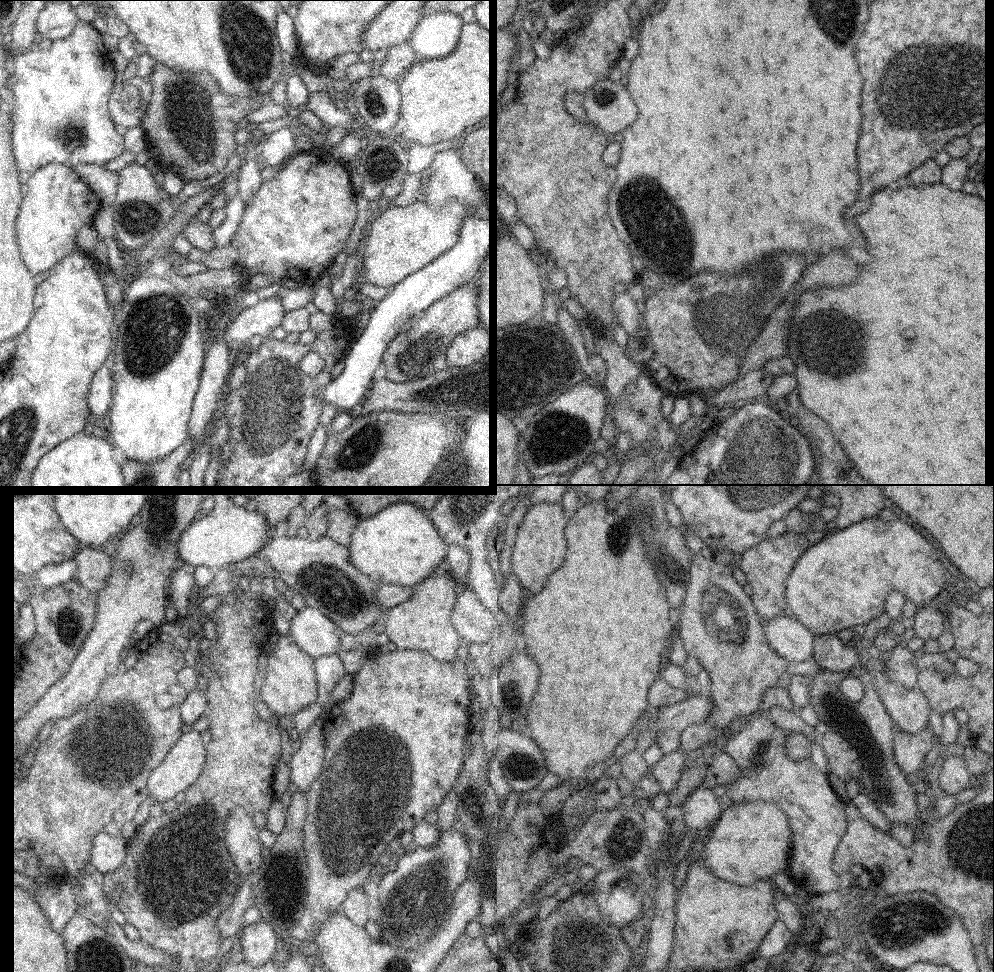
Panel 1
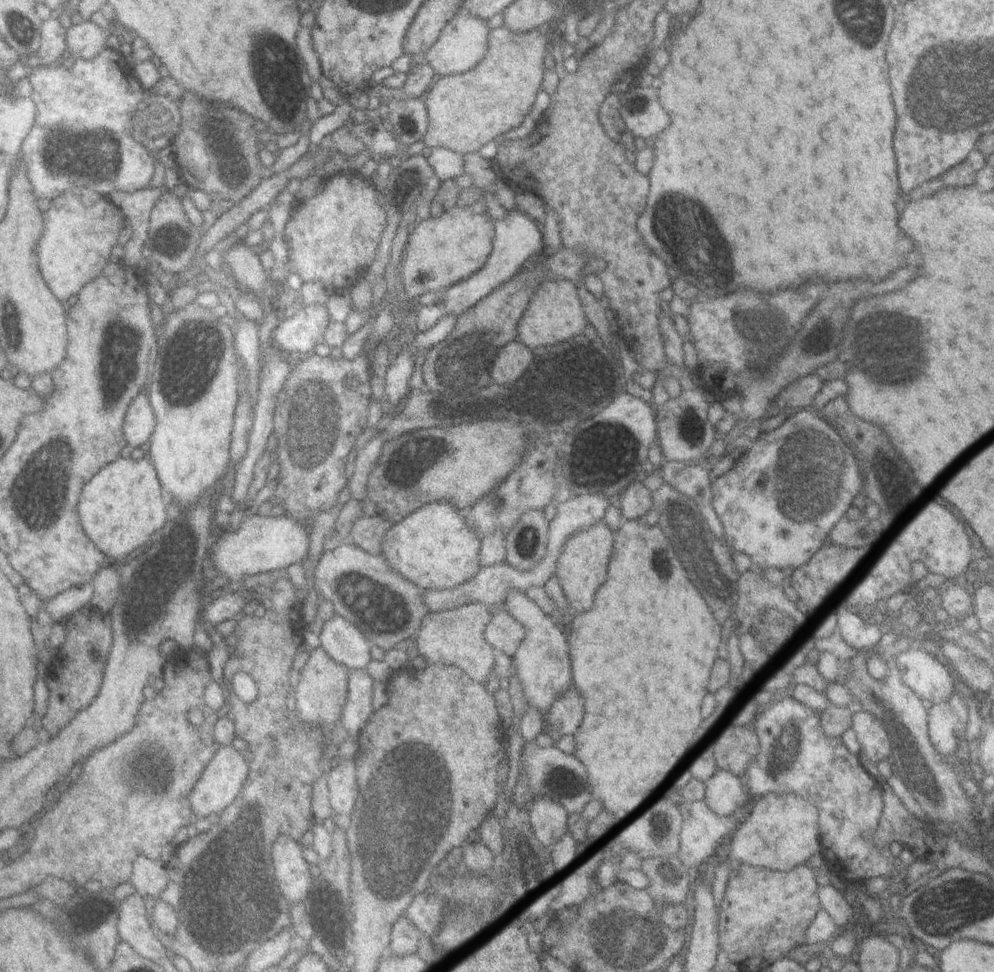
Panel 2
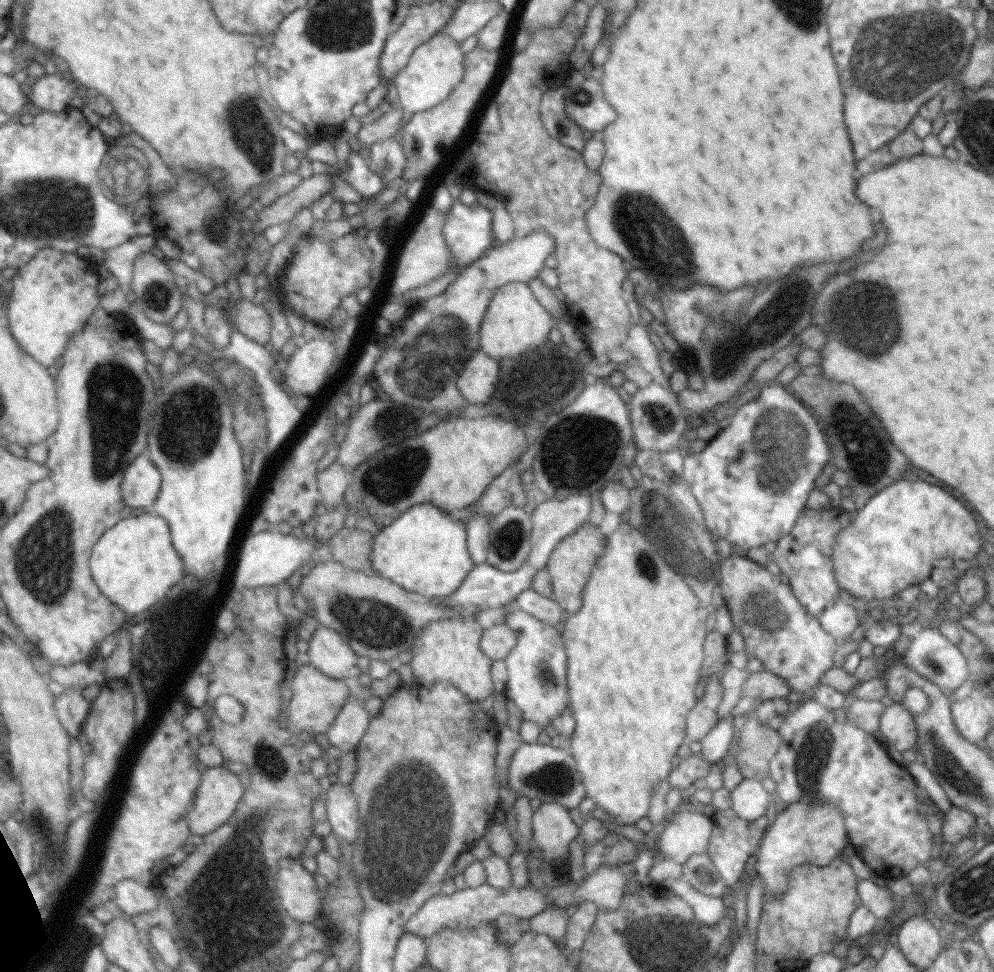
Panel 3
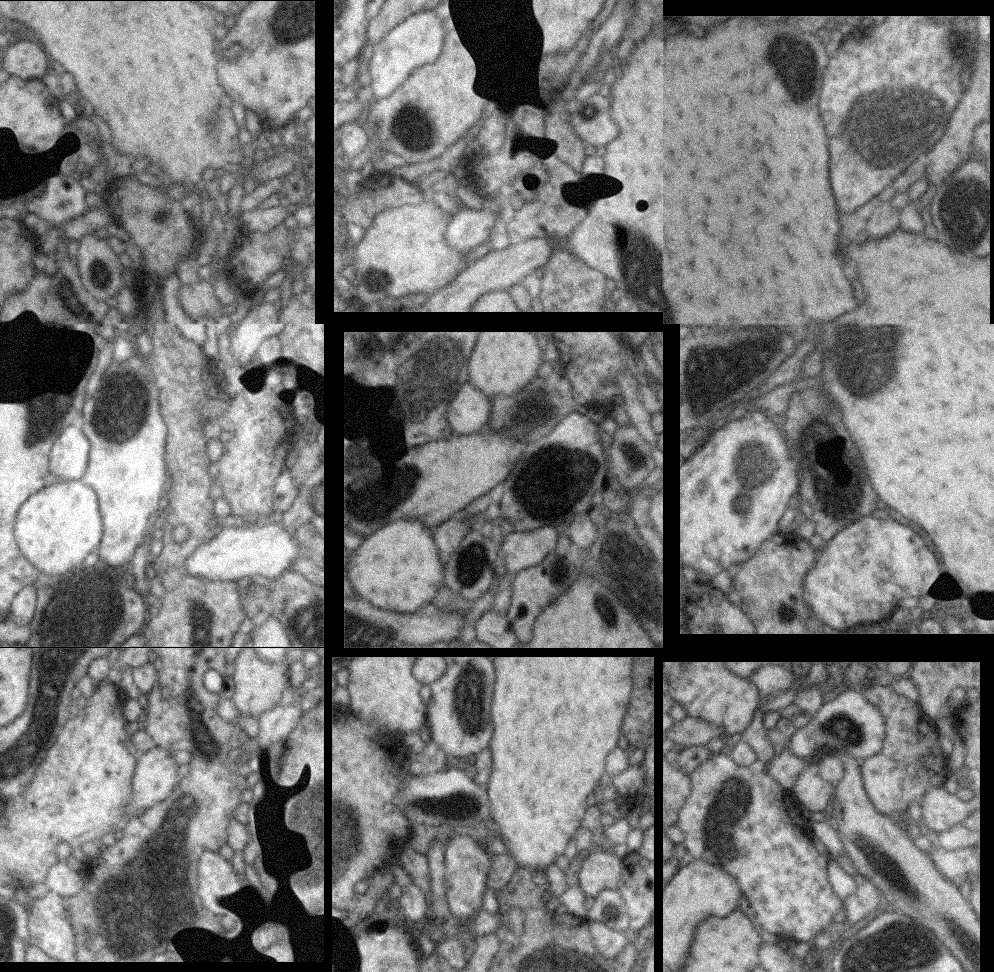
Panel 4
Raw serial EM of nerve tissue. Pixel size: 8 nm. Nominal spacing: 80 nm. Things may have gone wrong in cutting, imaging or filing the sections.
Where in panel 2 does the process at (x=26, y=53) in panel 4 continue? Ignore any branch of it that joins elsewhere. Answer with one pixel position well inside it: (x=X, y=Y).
(x=85, y=41)

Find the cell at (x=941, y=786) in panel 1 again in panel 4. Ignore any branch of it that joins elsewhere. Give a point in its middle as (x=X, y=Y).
(x=941, y=812)

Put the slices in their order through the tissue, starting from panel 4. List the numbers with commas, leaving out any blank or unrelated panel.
4, 3, 2, 1

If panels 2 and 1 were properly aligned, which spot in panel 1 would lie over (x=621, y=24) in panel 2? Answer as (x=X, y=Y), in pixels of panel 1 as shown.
(x=595, y=15)

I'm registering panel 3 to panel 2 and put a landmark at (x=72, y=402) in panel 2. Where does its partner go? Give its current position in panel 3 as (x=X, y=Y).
(x=71, y=464)

